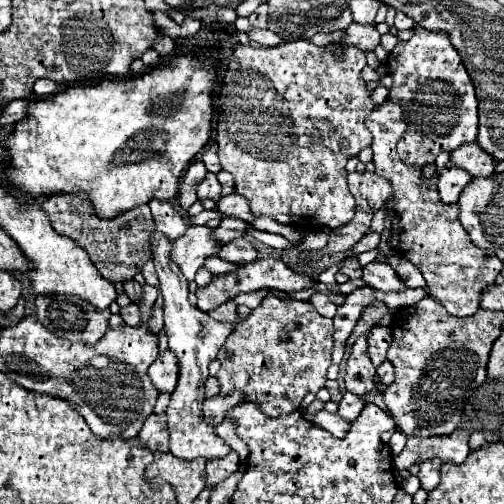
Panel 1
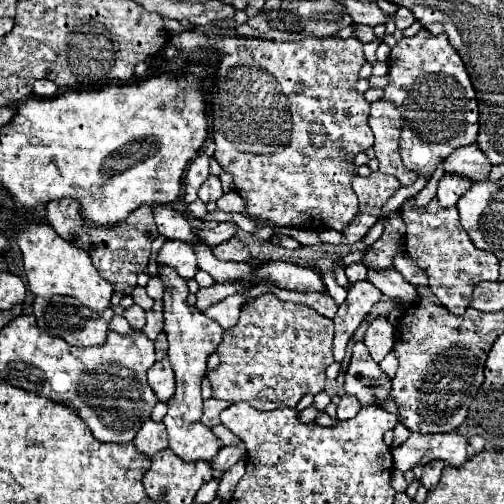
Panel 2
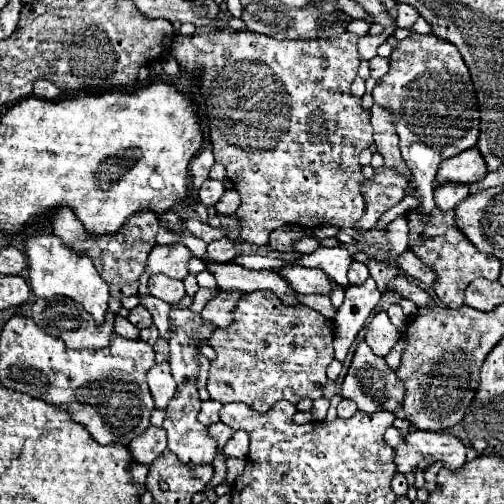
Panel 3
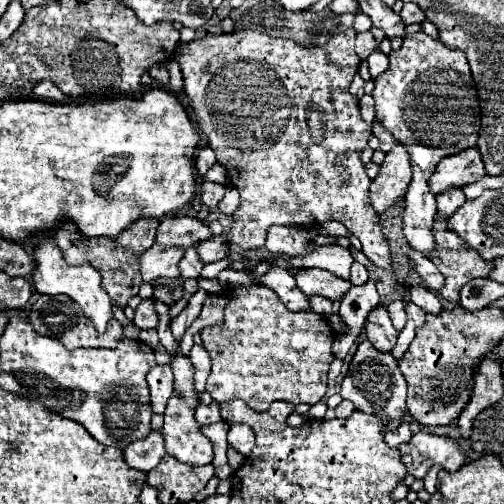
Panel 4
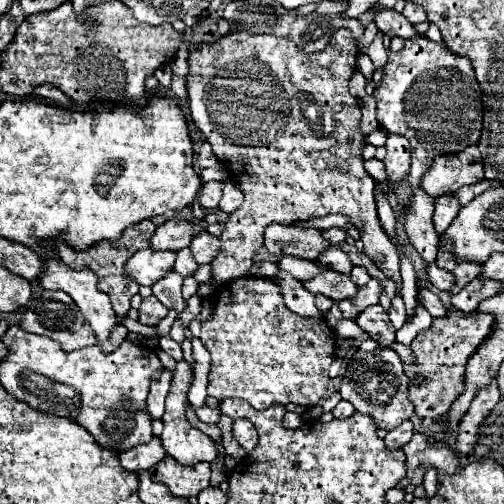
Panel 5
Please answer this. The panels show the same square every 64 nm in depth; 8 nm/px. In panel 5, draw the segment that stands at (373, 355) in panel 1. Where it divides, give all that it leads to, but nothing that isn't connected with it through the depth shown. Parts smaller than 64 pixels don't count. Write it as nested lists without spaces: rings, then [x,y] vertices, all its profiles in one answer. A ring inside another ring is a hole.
[[[368,306],[356,316],[356,324],[370,336],[380,336],[380,346],[390,346],[394,342],[396,330],[382,306]]]

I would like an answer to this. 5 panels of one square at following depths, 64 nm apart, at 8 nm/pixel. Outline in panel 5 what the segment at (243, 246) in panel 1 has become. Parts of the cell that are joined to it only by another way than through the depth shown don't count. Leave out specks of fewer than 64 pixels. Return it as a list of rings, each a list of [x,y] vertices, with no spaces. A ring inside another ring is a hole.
[[[206,230],[194,236],[194,240],[190,242],[190,252],[198,264],[210,264],[210,260],[214,260],[214,256],[218,254],[218,248],[220,240],[210,236]]]

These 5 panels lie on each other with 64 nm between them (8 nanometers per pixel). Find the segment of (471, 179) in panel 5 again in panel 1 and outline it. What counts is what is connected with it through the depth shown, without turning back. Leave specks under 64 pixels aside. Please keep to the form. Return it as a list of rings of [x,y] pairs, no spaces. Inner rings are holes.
[[[476,142],[462,144],[456,152],[450,152],[450,162],[464,168],[472,178],[488,178],[494,174],[494,158],[486,154]]]

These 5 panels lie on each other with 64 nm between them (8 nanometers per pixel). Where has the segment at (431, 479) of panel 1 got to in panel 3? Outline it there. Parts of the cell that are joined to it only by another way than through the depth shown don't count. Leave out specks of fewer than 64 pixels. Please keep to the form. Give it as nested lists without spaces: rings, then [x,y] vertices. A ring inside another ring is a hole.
[[[436,462],[436,464],[432,464],[432,466],[428,466],[426,470],[424,470],[424,478],[426,478],[426,490],[428,492],[432,492],[434,488],[436,488],[436,474],[438,474],[438,470],[442,468],[442,464],[440,462]]]

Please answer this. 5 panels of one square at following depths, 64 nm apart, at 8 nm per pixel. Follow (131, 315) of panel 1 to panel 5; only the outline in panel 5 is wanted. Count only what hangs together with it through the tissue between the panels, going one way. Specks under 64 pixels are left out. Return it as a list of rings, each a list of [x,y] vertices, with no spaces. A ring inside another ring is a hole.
[[[148,296],[142,300],[142,306],[138,308],[140,312],[140,322],[142,324],[148,324],[148,326],[154,326],[158,324],[158,320],[162,320],[170,310],[164,308],[164,304],[160,304],[160,300],[156,300],[156,296]]]

